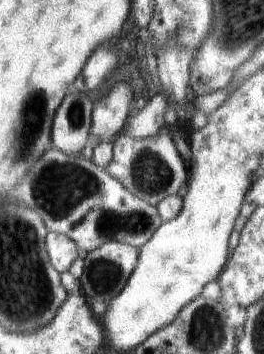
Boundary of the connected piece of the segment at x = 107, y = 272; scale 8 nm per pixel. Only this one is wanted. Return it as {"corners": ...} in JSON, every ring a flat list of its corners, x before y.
{"corners":[[116,240,104,242,100,247,89,251,84,258,84,269,79,277,84,297,89,301,108,304,113,297,116,297,124,289,128,278,136,267,138,256,139,250,134,246]]}

